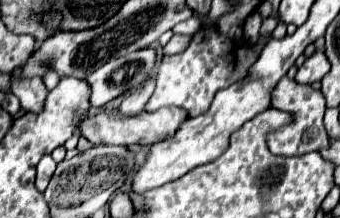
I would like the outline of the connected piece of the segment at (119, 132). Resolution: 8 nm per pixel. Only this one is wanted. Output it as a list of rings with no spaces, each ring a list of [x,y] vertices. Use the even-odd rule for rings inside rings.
[[[161,107],[159,111],[153,111],[153,113],[141,111],[137,115],[123,115],[119,109],[115,111],[103,109],[93,117],[83,115],[79,119],[77,131],[81,137],[85,137],[93,145],[153,145],[157,141],[171,137],[185,119],[187,115],[185,111],[179,111],[179,107]]]

